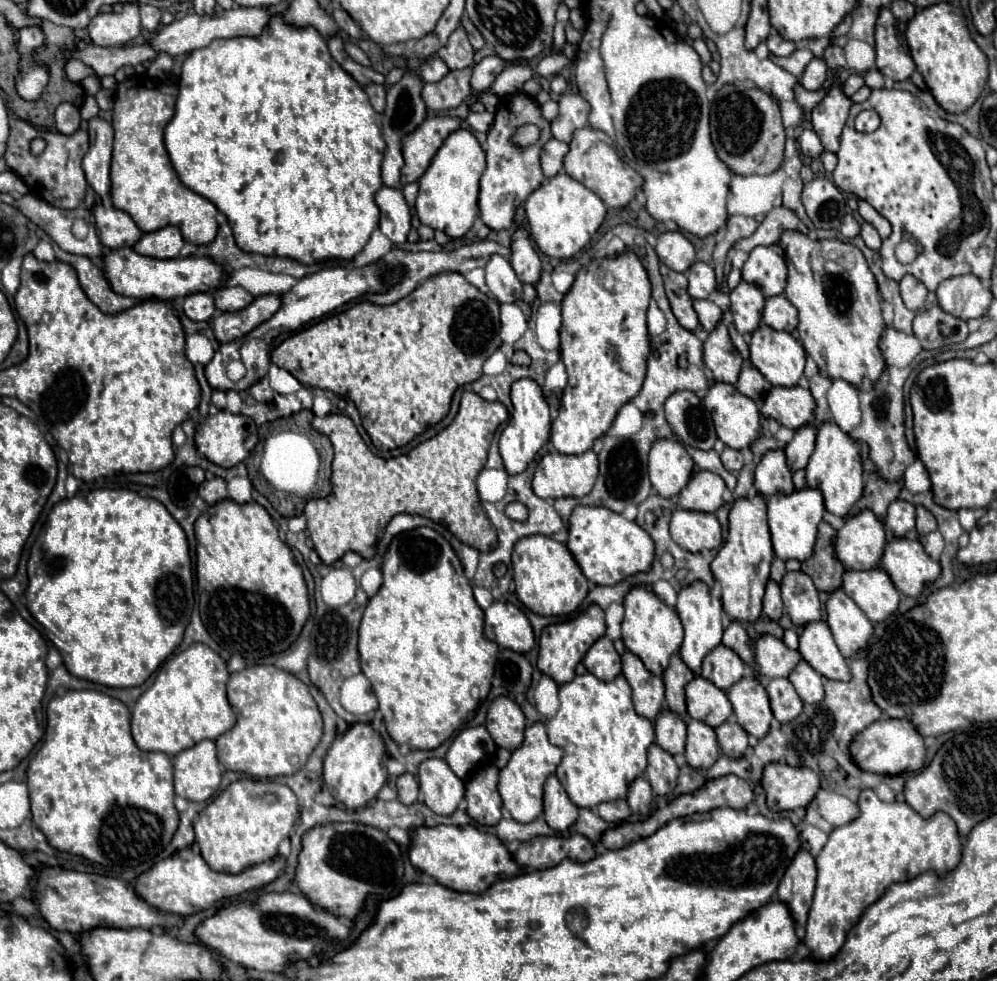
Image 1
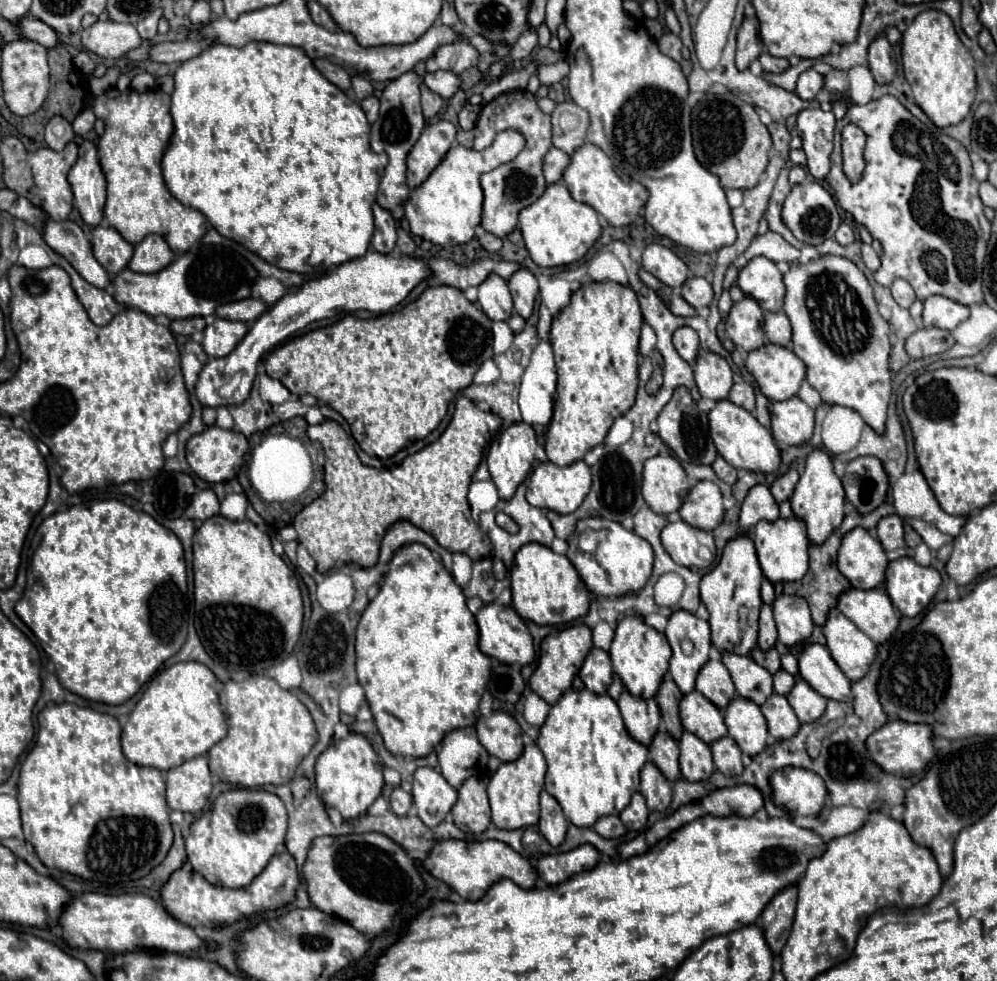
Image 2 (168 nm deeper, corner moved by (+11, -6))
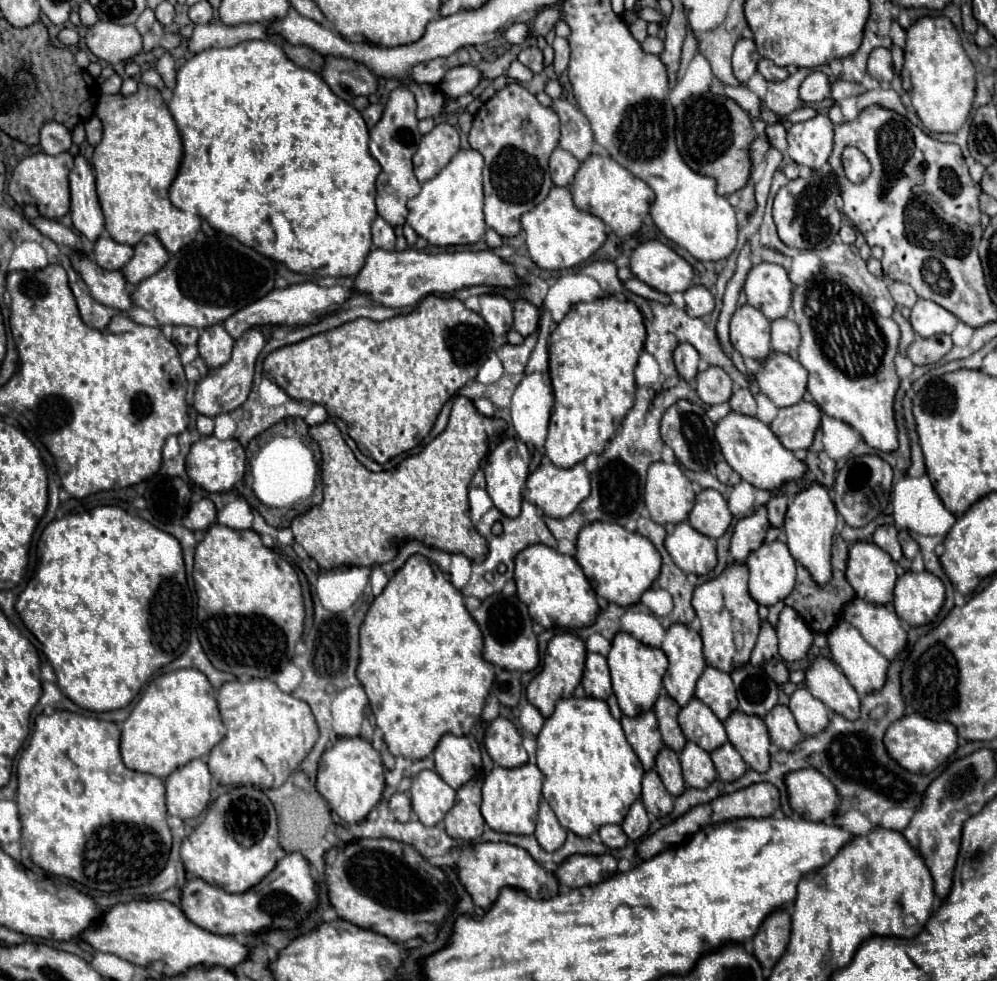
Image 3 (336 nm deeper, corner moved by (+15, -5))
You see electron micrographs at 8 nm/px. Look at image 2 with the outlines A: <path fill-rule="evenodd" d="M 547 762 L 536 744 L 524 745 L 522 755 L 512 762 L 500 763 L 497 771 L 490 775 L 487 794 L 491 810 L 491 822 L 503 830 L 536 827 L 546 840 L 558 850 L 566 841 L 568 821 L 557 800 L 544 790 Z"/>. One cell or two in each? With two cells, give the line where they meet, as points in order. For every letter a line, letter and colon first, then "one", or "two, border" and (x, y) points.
A: two, border (543, 790), (539, 793), (537, 827)

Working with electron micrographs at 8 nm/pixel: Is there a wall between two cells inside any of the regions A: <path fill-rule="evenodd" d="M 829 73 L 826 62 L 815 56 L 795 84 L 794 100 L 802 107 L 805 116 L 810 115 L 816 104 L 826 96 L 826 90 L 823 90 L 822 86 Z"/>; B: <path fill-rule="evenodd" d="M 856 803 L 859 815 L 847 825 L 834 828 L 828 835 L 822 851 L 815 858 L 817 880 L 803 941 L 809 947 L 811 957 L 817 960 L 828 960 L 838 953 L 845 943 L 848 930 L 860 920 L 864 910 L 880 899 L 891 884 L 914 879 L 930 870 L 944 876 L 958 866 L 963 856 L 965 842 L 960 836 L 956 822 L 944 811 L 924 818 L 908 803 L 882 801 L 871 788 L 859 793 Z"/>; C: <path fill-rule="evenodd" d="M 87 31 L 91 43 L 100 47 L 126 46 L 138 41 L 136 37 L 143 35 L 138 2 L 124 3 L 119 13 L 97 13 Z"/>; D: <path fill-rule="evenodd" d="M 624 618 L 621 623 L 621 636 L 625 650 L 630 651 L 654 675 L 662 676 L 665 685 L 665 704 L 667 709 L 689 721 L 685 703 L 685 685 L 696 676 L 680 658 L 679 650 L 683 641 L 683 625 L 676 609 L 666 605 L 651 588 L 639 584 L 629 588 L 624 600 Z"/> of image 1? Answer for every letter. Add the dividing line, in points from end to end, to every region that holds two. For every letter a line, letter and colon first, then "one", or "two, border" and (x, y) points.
A: two, border (798, 83), (808, 90), (821, 88)
B: one
C: one
D: two, border (678, 652), (674, 652), (669, 657), (668, 664), (661, 675)

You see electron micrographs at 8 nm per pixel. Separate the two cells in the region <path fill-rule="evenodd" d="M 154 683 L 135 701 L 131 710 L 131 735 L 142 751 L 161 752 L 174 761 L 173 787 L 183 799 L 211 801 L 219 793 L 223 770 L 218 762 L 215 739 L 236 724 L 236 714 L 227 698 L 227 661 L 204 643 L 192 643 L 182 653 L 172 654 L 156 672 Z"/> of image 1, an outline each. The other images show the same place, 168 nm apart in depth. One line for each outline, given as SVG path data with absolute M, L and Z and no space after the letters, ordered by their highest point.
M192 643L182 653L172 654L156 672L154 683L135 701L131 710L131 735L142 751L154 751L169 757L203 739L215 740L236 724L236 714L227 698L229 672L227 661L204 643Z
M203 739L173 755L173 787L183 799L211 801L219 793L223 770L218 762L215 740Z

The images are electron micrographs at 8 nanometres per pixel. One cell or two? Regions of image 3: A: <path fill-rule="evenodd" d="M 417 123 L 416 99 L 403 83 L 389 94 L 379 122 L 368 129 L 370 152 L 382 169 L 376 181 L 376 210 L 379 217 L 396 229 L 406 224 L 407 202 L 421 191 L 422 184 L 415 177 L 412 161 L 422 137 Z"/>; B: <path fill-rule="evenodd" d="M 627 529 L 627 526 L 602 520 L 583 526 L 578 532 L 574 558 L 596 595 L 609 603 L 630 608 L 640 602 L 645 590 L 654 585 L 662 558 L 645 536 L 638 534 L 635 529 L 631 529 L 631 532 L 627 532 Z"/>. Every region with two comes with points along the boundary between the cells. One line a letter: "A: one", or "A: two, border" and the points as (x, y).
A: one
B: one

